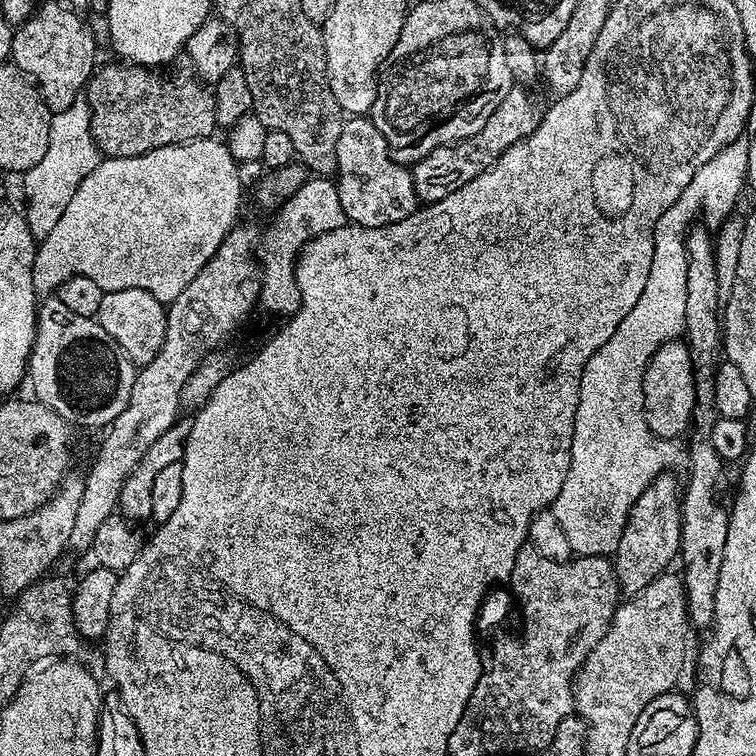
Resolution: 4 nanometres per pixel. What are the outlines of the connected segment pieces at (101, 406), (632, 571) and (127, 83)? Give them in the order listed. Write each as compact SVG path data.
M48 294L39 301L36 309L36 337L32 343L32 353L28 359L27 379L32 379L32 388L35 399L41 400L46 406L50 406L69 424L80 428L100 428L107 429L108 425L114 422L114 418L118 418L118 414L122 414L122 410L126 410L126 402L130 402L130 390L134 390L134 378L138 371L137 365L132 364L126 358L124 351L114 342L114 338L110 338L110 334L106 334L106 330L102 330L102 326L91 316L83 316L82 314L74 314L74 310L70 310L61 302L59 295Z
M671 475L657 476L634 502L628 515L626 526L622 530L622 542L614 553L616 580L625 597L636 596L654 578L665 575L668 568L680 554L680 521L682 519L682 488L671 480Z
M115 62L97 67L88 80L86 99L90 110L90 130L97 148L105 157L137 156L162 146L188 144L191 140L206 140L217 131L215 120L215 95L208 92L194 75L193 69L183 66L173 76L163 76L163 71L153 70L131 62Z

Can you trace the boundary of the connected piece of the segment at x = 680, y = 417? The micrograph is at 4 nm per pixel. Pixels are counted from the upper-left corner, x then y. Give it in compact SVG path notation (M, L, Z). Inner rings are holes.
M683 339L667 340L658 351L650 358L642 378L642 394L644 395L644 417L646 426L658 438L663 440L679 441L680 435L689 431L692 423L692 411L696 405L696 383L692 373L692 359L687 343Z

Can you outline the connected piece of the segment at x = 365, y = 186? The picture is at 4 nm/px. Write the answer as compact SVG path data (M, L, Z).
M367 115L353 116L344 121L342 134L338 134L334 183L338 192L338 202L342 202L344 219L349 224L367 228L390 226L394 222L402 222L402 218L415 212L418 207L411 171L405 165L392 161L388 153L388 143Z

